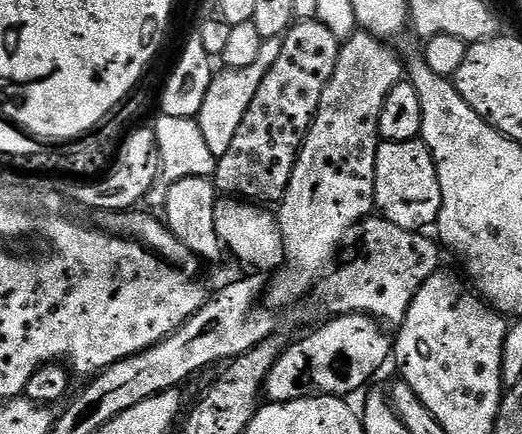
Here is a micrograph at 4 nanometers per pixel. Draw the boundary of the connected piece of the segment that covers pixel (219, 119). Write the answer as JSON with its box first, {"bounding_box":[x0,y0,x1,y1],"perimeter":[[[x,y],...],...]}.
{"bounding_box":[196,36,283,160],"perimeter":[[[283,36],[263,40],[260,46],[260,57],[256,58],[252,65],[238,68],[225,67],[213,75],[210,88],[204,96],[202,108],[200,108],[196,119],[198,128],[208,145],[208,150],[212,151],[216,160],[226,154],[229,147],[232,146],[232,141],[236,138],[236,131],[240,128],[244,114],[247,113],[248,106],[251,105],[252,98],[259,90],[265,74],[268,74],[268,70],[276,62],[282,46]]]}

